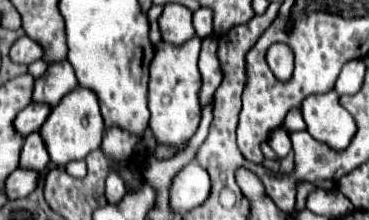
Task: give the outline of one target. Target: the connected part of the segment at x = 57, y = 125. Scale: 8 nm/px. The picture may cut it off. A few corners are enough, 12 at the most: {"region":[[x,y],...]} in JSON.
{"region":[[78,85],[42,125],[52,163],[100,147],[98,99]]}

